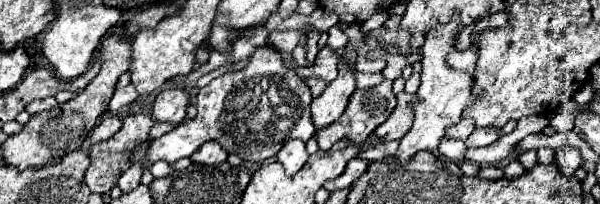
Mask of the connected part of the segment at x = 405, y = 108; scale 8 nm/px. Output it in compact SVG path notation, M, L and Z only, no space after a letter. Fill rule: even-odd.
M399 92L397 94L397 108L393 110L393 114L373 134L377 138L381 138L383 142L401 140L409 132L409 128L413 124L413 108L411 108L413 98L415 98L415 94Z

